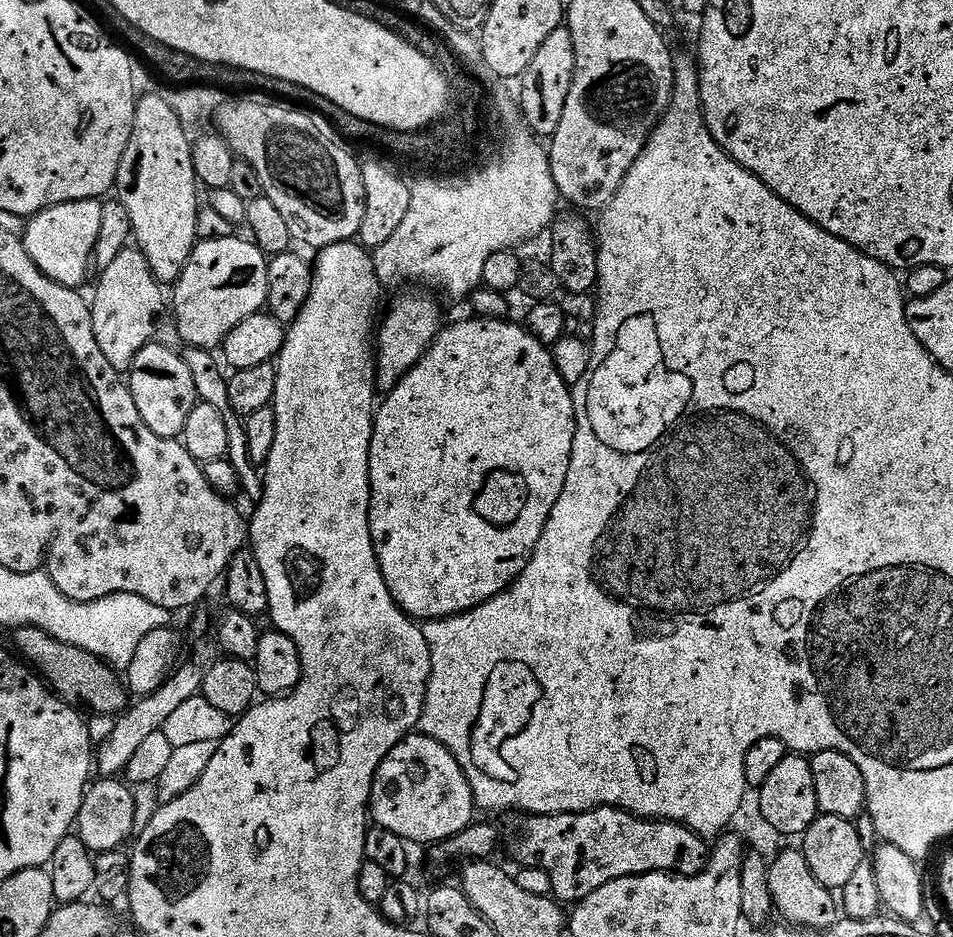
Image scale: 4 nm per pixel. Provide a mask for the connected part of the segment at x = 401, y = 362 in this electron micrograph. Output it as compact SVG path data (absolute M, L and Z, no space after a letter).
M408 296L398 297L389 306L388 313L385 316L383 313L374 336L377 389L384 394L391 392L392 387L424 357L441 330L440 312L430 297L424 296L421 300L411 300Z

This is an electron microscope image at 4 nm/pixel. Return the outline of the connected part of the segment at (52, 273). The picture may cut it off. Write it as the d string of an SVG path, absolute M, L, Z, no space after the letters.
M100 200L66 202L42 210L27 221L22 231L26 254L54 282L67 288L79 289L80 283L90 273L94 242L98 242L98 229L102 227L102 203Z

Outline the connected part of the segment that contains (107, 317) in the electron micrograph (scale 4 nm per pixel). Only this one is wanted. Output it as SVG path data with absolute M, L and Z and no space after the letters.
M129 246L114 258L114 262L106 271L99 273L100 285L96 288L96 297L91 297L90 307L92 309L92 321L94 322L94 338L98 338L98 346L110 362L110 366L117 370L127 370L132 367L134 358L146 347L147 344L153 343L156 332L156 315L160 311L165 311L166 296L163 296L162 286L154 278L146 258L140 253L139 248Z

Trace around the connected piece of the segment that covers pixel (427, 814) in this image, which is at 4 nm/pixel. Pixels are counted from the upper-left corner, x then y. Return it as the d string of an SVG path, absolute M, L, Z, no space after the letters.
M423 734L407 736L378 766L372 783L372 796L368 800L370 820L373 825L382 830L396 834L409 845L429 844L435 846L443 841L454 838L460 832L465 832L474 823L474 814L478 809L476 799L472 797L470 782L458 766L458 762L450 754L448 748L444 748L436 740L429 740Z

